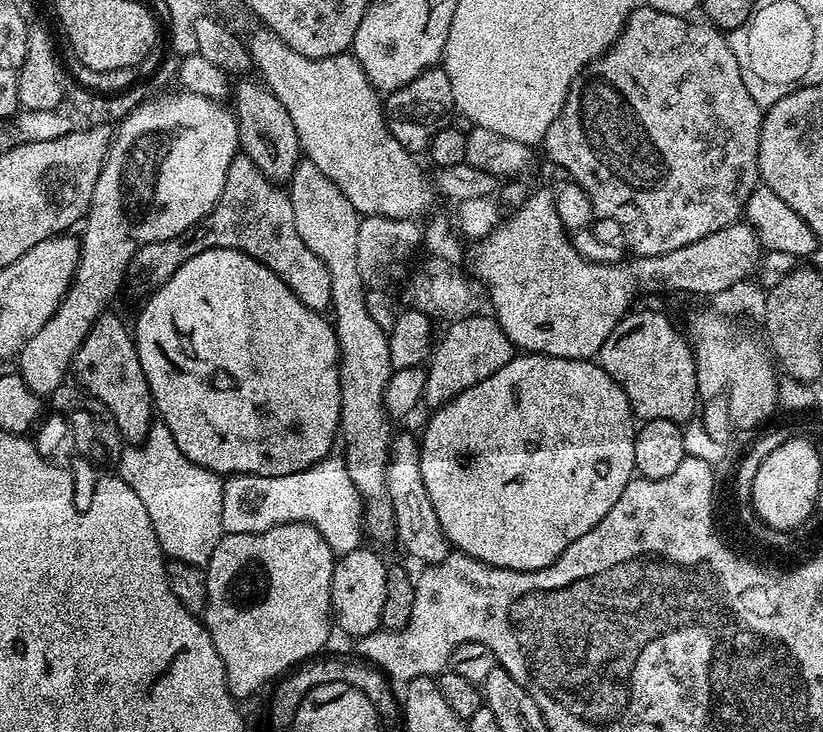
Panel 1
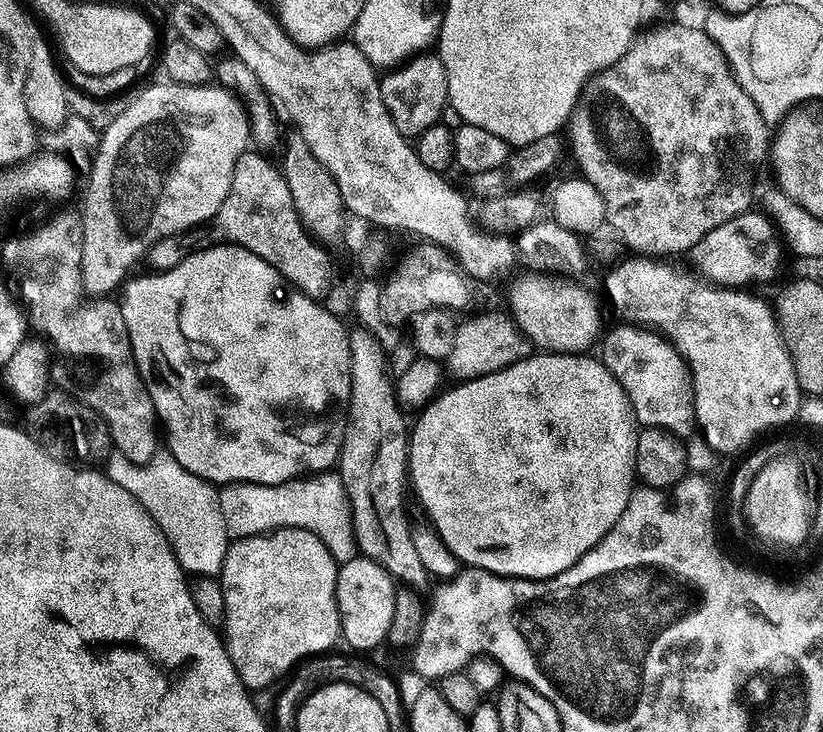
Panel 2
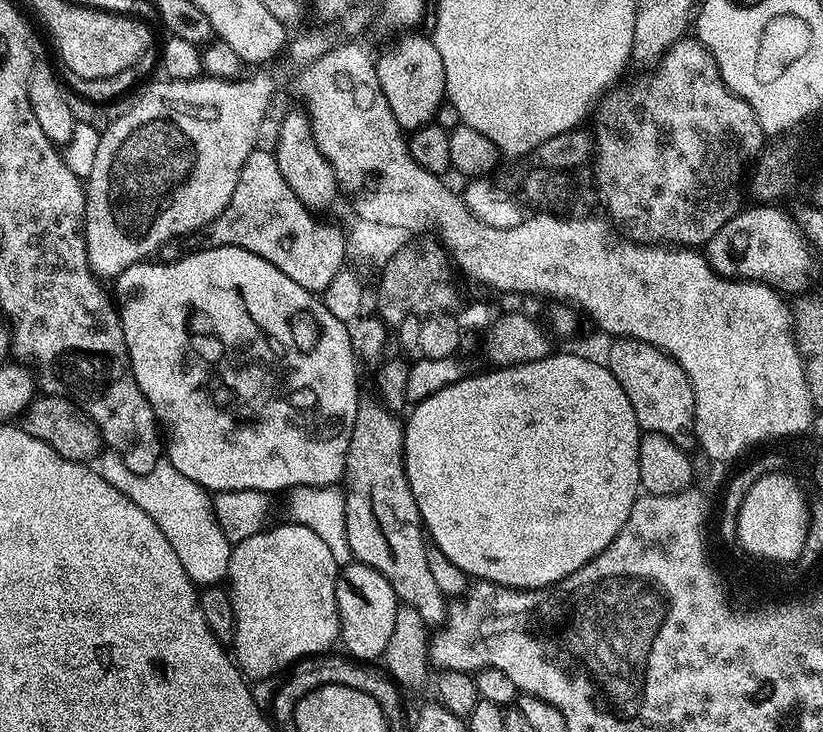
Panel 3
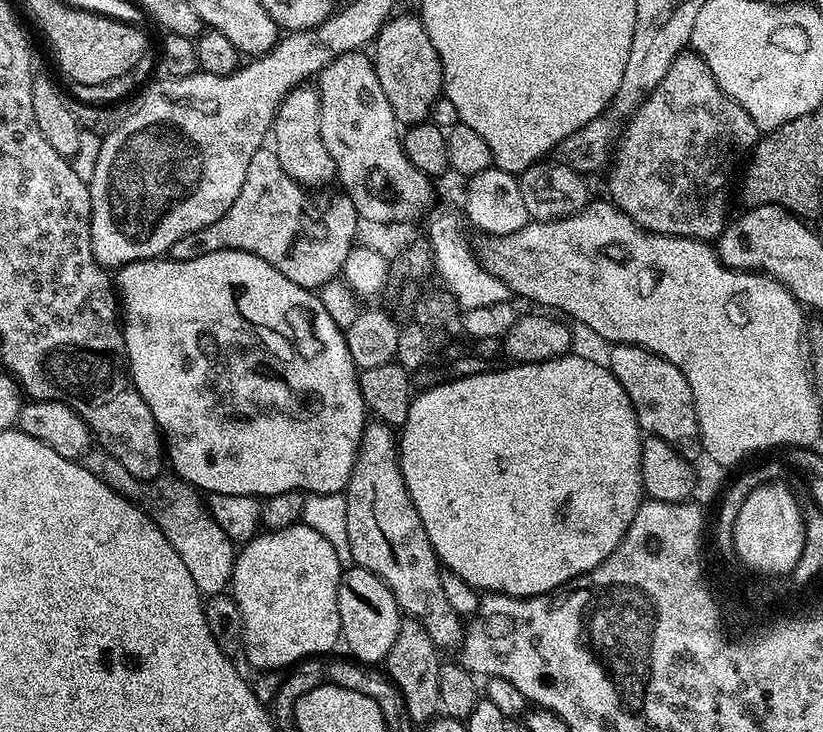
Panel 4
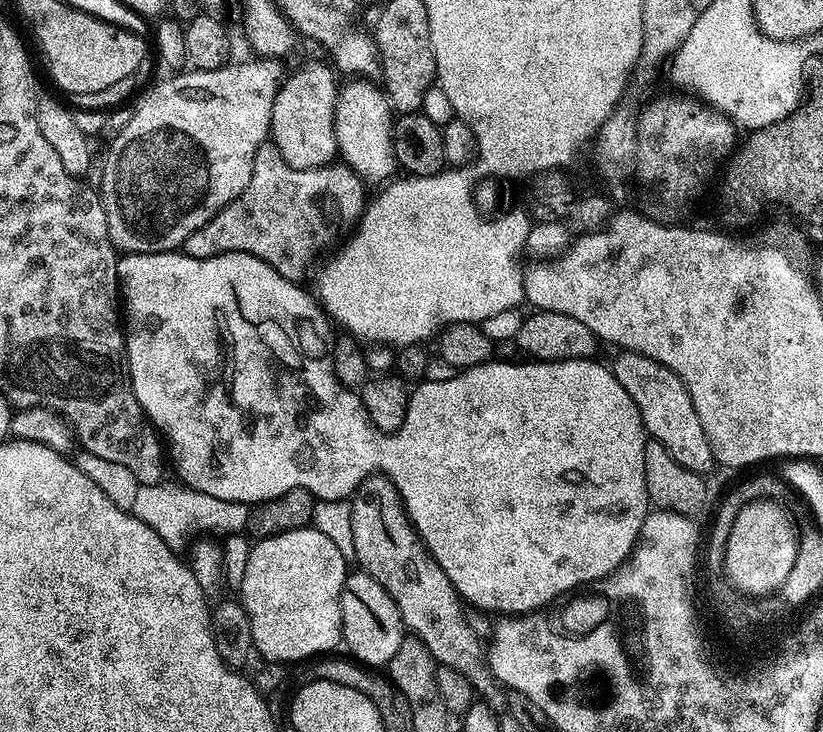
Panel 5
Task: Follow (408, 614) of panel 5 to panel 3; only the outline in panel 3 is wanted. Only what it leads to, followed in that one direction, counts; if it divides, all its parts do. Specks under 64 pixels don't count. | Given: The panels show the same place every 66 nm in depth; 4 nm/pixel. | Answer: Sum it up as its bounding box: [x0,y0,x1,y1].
[342,399,446,626]

